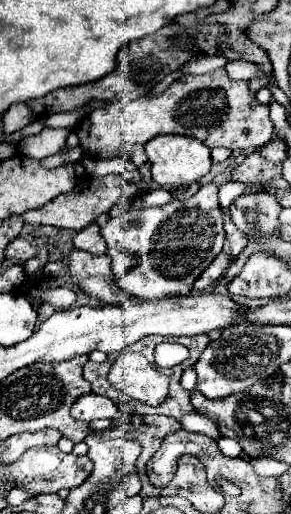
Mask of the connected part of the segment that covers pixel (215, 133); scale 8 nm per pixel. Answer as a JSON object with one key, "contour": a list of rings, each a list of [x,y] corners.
{"contour":[[[216,69],[206,75],[182,75],[176,79],[160,97],[152,99],[136,99],[136,101],[116,101],[112,105],[94,109],[78,127],[80,147],[94,159],[110,159],[110,157],[128,157],[136,167],[146,163],[144,145],[156,135],[192,135],[202,141],[206,147],[226,147],[230,151],[248,151],[264,145],[274,135],[274,123],[268,117],[268,105],[262,105],[252,95],[248,81],[234,81],[228,77],[226,69]]]}

